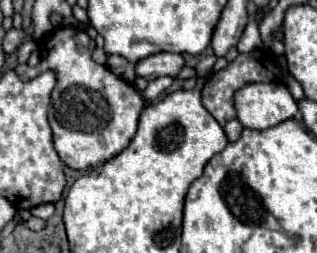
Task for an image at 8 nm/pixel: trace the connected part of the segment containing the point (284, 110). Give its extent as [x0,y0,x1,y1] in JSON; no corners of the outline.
[233,83,299,129]

